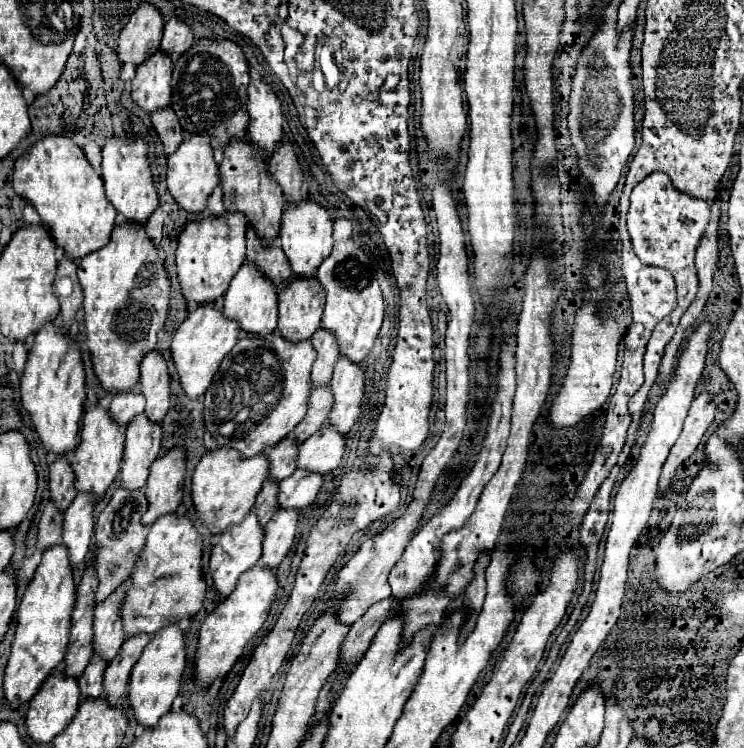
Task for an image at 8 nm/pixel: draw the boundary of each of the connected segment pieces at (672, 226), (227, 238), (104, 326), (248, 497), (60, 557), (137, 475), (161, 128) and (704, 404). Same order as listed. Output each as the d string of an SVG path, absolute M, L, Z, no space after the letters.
M661 171L645 177L631 193L631 207L627 213L627 231L631 235L633 249L643 263L671 271L671 275L675 277L675 283L677 283L677 309L673 313L669 313L655 327L655 331L649 339L649 345L645 351L645 367L643 367L645 383L629 401L629 411L633 413L633 423L629 427L627 439L637 437L637 429L641 425L641 415L645 409L645 401L647 401L649 391L657 379L661 357L665 353L665 345L671 341L671 337L679 325L681 315L691 305L691 301L697 293L697 271L695 271L693 259L695 259L695 249L699 245L699 239L701 239L707 223L709 223L709 205L705 201L693 197L693 195L677 191L675 185L671 183L669 175L665 175Z
M225 213L223 217L203 219L201 223L189 223L179 235L179 247L175 253L177 279L181 283L181 293L187 301L187 307L199 307L205 303L217 303L233 275L245 263L245 219L237 213Z
M123 223L113 229L111 241L89 257L83 257L77 269L83 287L83 311L85 311L85 337L91 355L93 371L99 385L105 391L127 393L139 383L141 359L155 349L157 333L163 329L167 307L169 307L169 277L161 261L157 261L157 247L145 233L141 225Z
M233 449L207 451L193 473L193 507L199 513L199 521L211 531L211 535L225 533L227 527L239 525L251 511L255 497L265 481L265 457L237 457Z
M57 545L57 549L49 549L49 553L43 553L43 561L21 599L17 611L17 631L3 675L3 693L11 709L19 709L29 703L65 655L65 641L69 641L69 617L75 605L75 583L71 573L65 547Z
M145 415L133 425L127 427L125 433L125 451L123 451L123 467L119 475L119 487L123 489L143 489L149 467L157 459L161 449L161 427L149 425Z
M161 109L161 113L151 113L151 125L161 139L165 153L171 155L173 151L177 151L177 145L181 145L183 141L183 131L177 115L171 109Z
M703 391L701 395L695 397L695 401L693 401L693 405L691 405L691 409L687 413L681 437L671 447L671 453L669 453L669 457L667 457L665 465L663 465L663 471L661 471L661 477L659 477L659 497L663 497L667 493L671 481L675 479L677 467L687 457L691 457L691 453L697 449L697 445L701 443L705 431L713 423L713 417L715 417L713 395Z

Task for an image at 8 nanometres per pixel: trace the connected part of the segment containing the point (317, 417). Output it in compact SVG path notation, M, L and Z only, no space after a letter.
M329 385L311 391L307 401L307 413L303 421L297 425L297 429L293 429L293 437L299 445L323 427L325 417L329 415L329 405L333 405L333 393L329 393Z

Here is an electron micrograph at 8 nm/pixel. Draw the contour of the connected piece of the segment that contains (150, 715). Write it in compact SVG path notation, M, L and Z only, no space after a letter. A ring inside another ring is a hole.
M167 625L159 633L155 633L145 647L141 659L133 667L131 681L129 681L129 705L139 725L145 729L157 727L157 721L171 711L171 703L175 701L181 685L181 675L185 669L185 643L183 633L177 625Z

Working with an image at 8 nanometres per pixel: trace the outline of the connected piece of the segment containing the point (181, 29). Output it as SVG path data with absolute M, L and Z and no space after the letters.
M171 19L165 25L165 33L163 33L163 41L161 41L161 51L171 55L171 57L179 57L183 55L189 47L193 45L193 33L189 29L189 25Z

